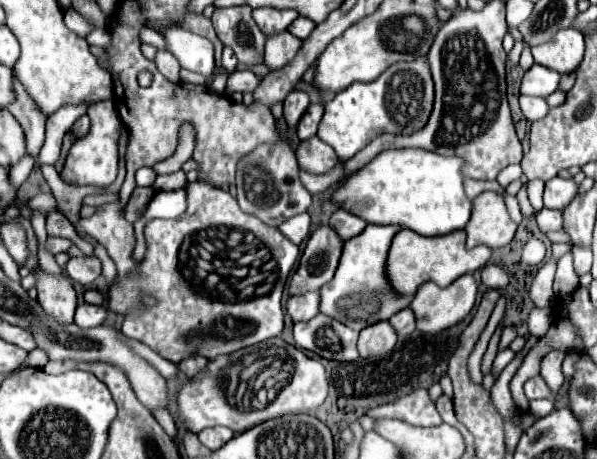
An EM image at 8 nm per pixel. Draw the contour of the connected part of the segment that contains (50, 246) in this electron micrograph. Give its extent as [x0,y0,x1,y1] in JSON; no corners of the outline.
[46,237,72,255]

